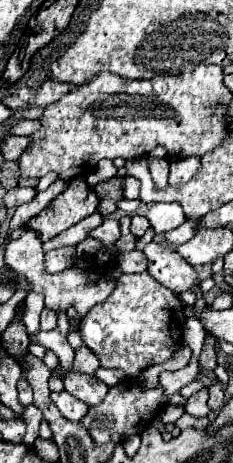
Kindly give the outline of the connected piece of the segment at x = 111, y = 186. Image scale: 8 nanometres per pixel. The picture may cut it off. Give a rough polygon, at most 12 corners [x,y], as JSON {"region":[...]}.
{"region":[[124,177],[98,183],[98,213],[112,215],[124,199]]}

